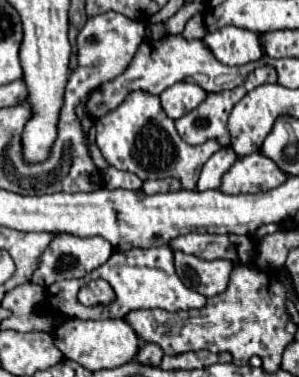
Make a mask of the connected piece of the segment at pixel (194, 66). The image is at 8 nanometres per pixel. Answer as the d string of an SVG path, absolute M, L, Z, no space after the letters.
M170 34L152 44L144 42L138 48L132 64L128 66L128 70L122 76L98 86L90 94L88 112L94 120L102 118L104 114L108 114L108 110L116 110L116 106L120 106L120 102L124 102L124 98L136 90L144 90L148 94L160 96L172 84L184 80L184 82L194 82L194 84L202 86L206 92L224 92L224 90L232 90L232 88L240 86L246 76L248 76L246 66L232 68L232 66L224 66L222 62L216 62L216 58L212 58L212 52L208 50L208 46L204 46L202 40L186 40L182 36Z

